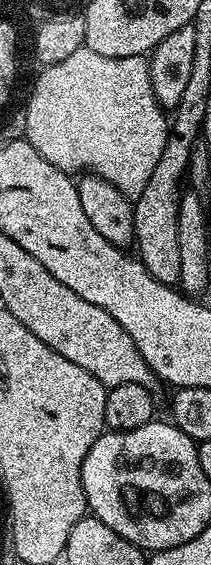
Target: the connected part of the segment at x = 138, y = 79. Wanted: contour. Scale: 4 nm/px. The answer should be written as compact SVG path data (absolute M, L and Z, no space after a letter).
M85 46L74 50L70 58L62 58L62 62L47 65L43 71L32 88L28 113L24 116L28 143L36 147L46 162L58 166L58 170L100 176L123 196L140 196L146 182L150 182L150 174L154 174L154 166L158 166L162 158L162 150L166 150L170 127L165 109L160 107L152 93L148 60L144 56L103 56Z

